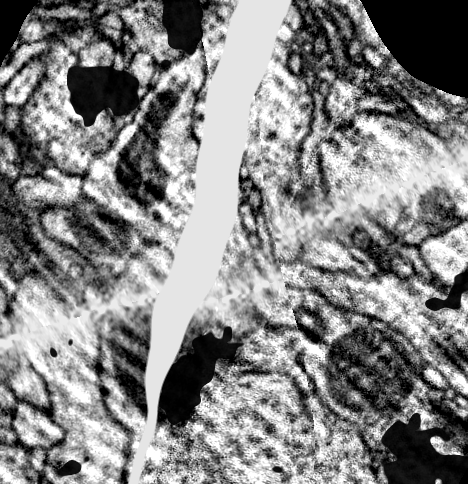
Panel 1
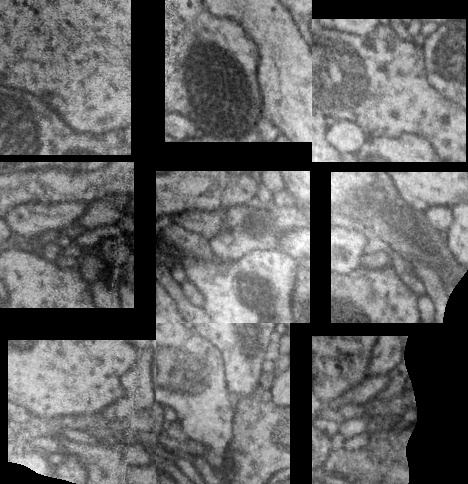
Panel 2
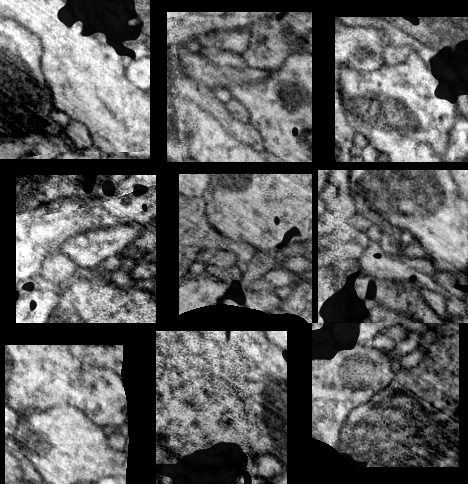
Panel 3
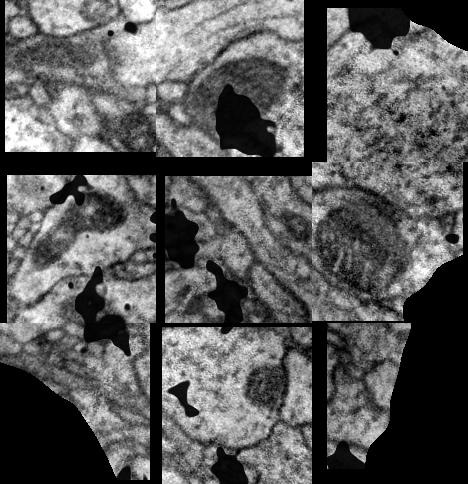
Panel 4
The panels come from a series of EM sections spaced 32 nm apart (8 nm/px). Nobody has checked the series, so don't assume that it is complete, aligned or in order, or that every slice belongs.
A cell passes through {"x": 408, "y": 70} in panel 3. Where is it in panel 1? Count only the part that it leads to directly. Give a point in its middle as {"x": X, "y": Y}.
{"x": 64, "y": 123}

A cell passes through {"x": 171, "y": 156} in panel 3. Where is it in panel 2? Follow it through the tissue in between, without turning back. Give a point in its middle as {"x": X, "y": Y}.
{"x": 106, "y": 297}

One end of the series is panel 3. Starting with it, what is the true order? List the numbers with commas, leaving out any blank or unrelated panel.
3, 2, 4, 1

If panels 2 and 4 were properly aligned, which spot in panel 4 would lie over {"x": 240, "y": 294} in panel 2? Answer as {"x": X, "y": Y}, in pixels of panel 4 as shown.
{"x": 110, "y": 225}

